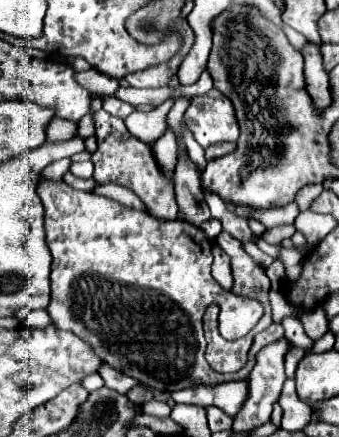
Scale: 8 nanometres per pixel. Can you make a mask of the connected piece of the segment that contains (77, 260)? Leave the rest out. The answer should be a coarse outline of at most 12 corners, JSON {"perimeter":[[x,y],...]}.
{"perimeter":[[38,181],[48,315],[158,391],[244,381],[206,363],[212,243]]}

